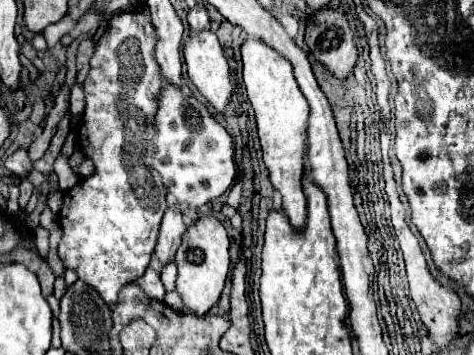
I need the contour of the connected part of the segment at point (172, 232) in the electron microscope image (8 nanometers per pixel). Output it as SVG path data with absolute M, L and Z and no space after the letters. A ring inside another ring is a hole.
M168 210L164 214L160 234L158 234L158 242L154 248L154 254L158 256L162 266L166 266L168 262L174 260L174 254L180 246L180 238L182 238L184 230L186 230L186 224L182 222L182 214L176 210Z

